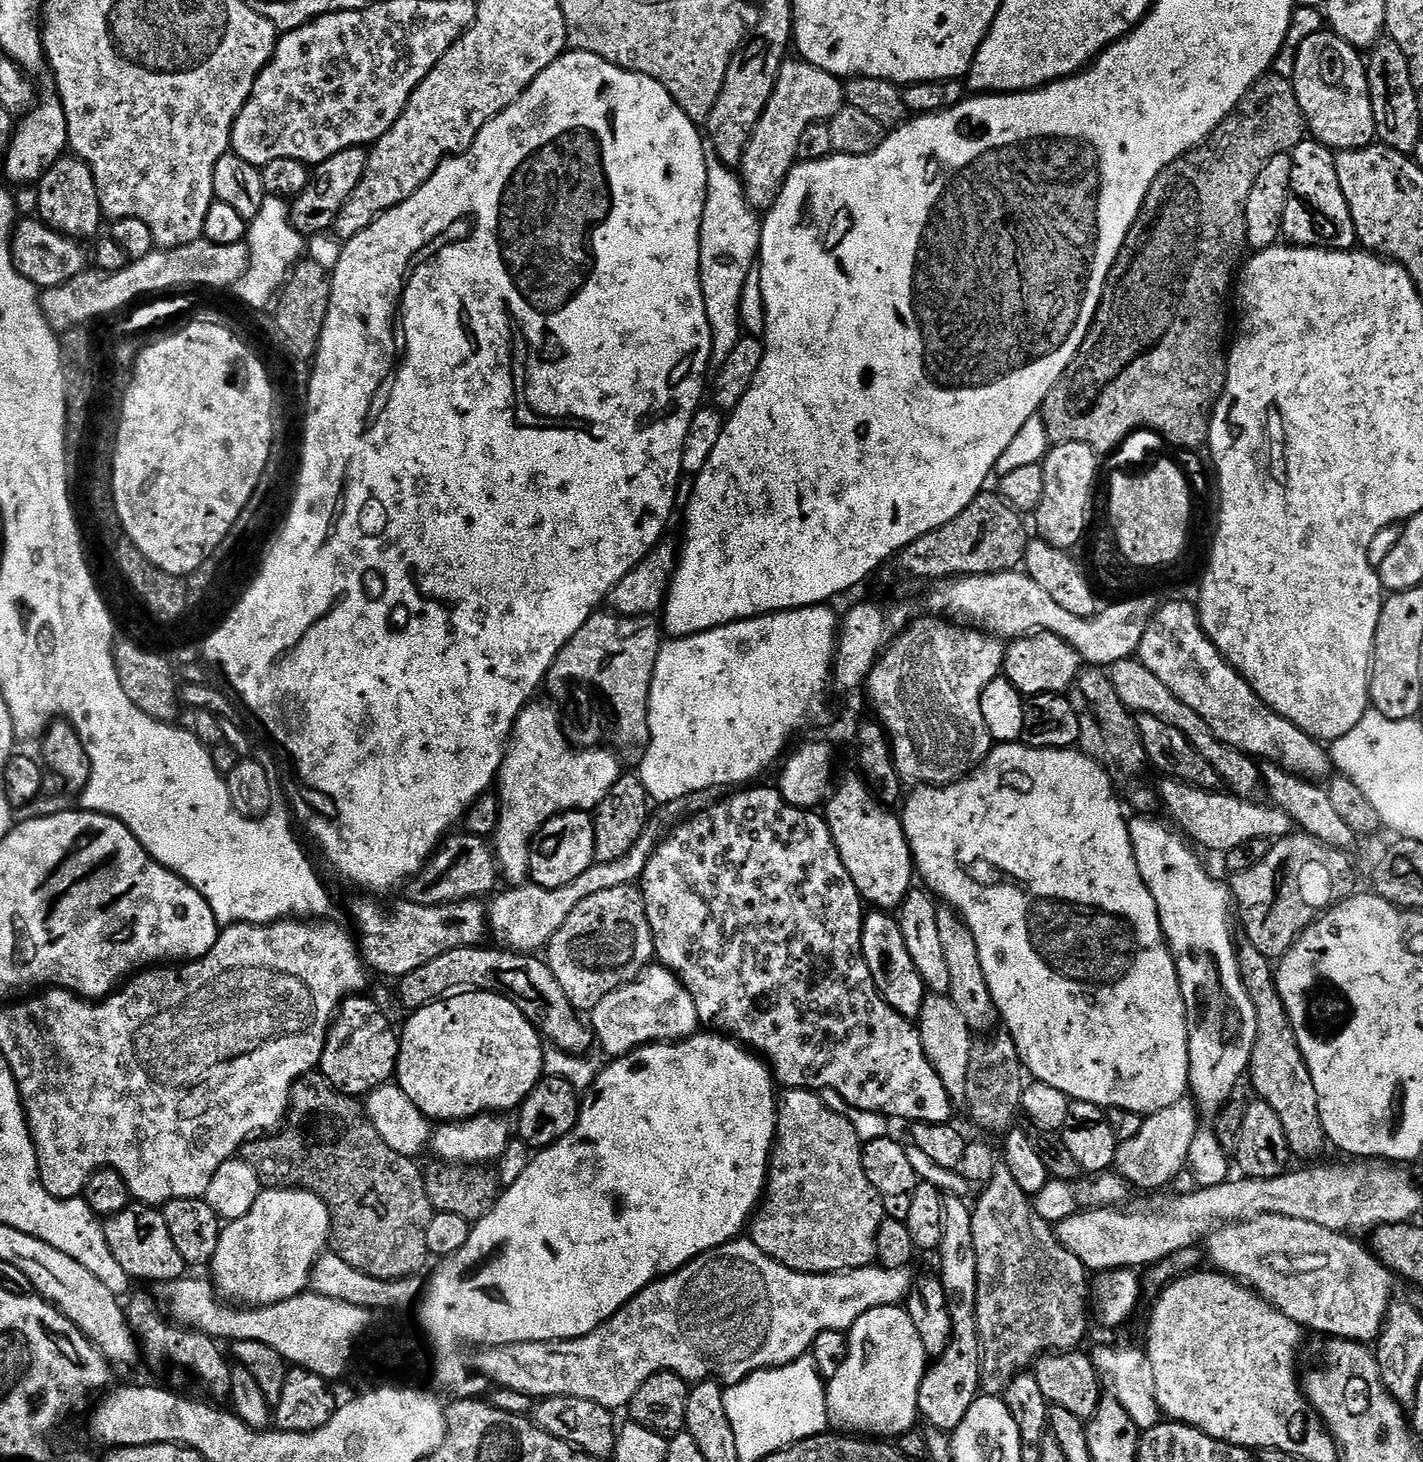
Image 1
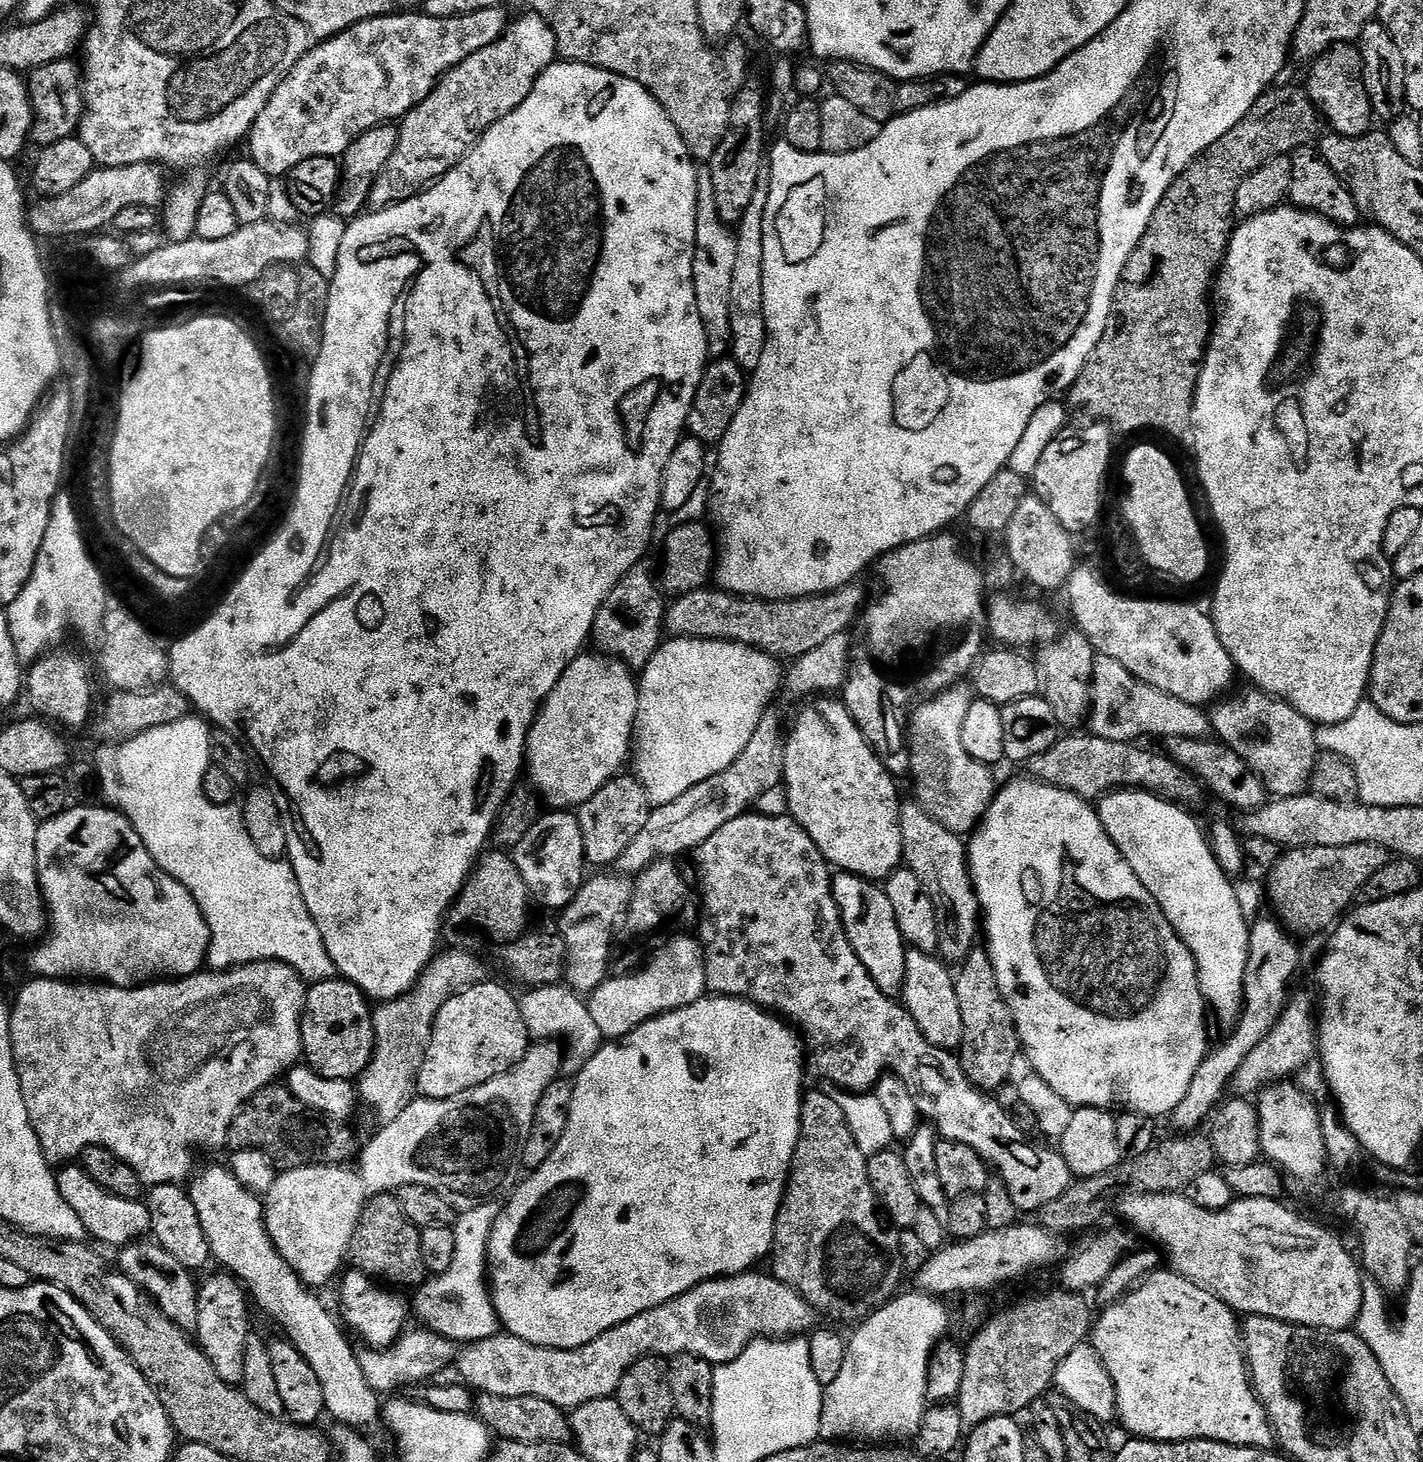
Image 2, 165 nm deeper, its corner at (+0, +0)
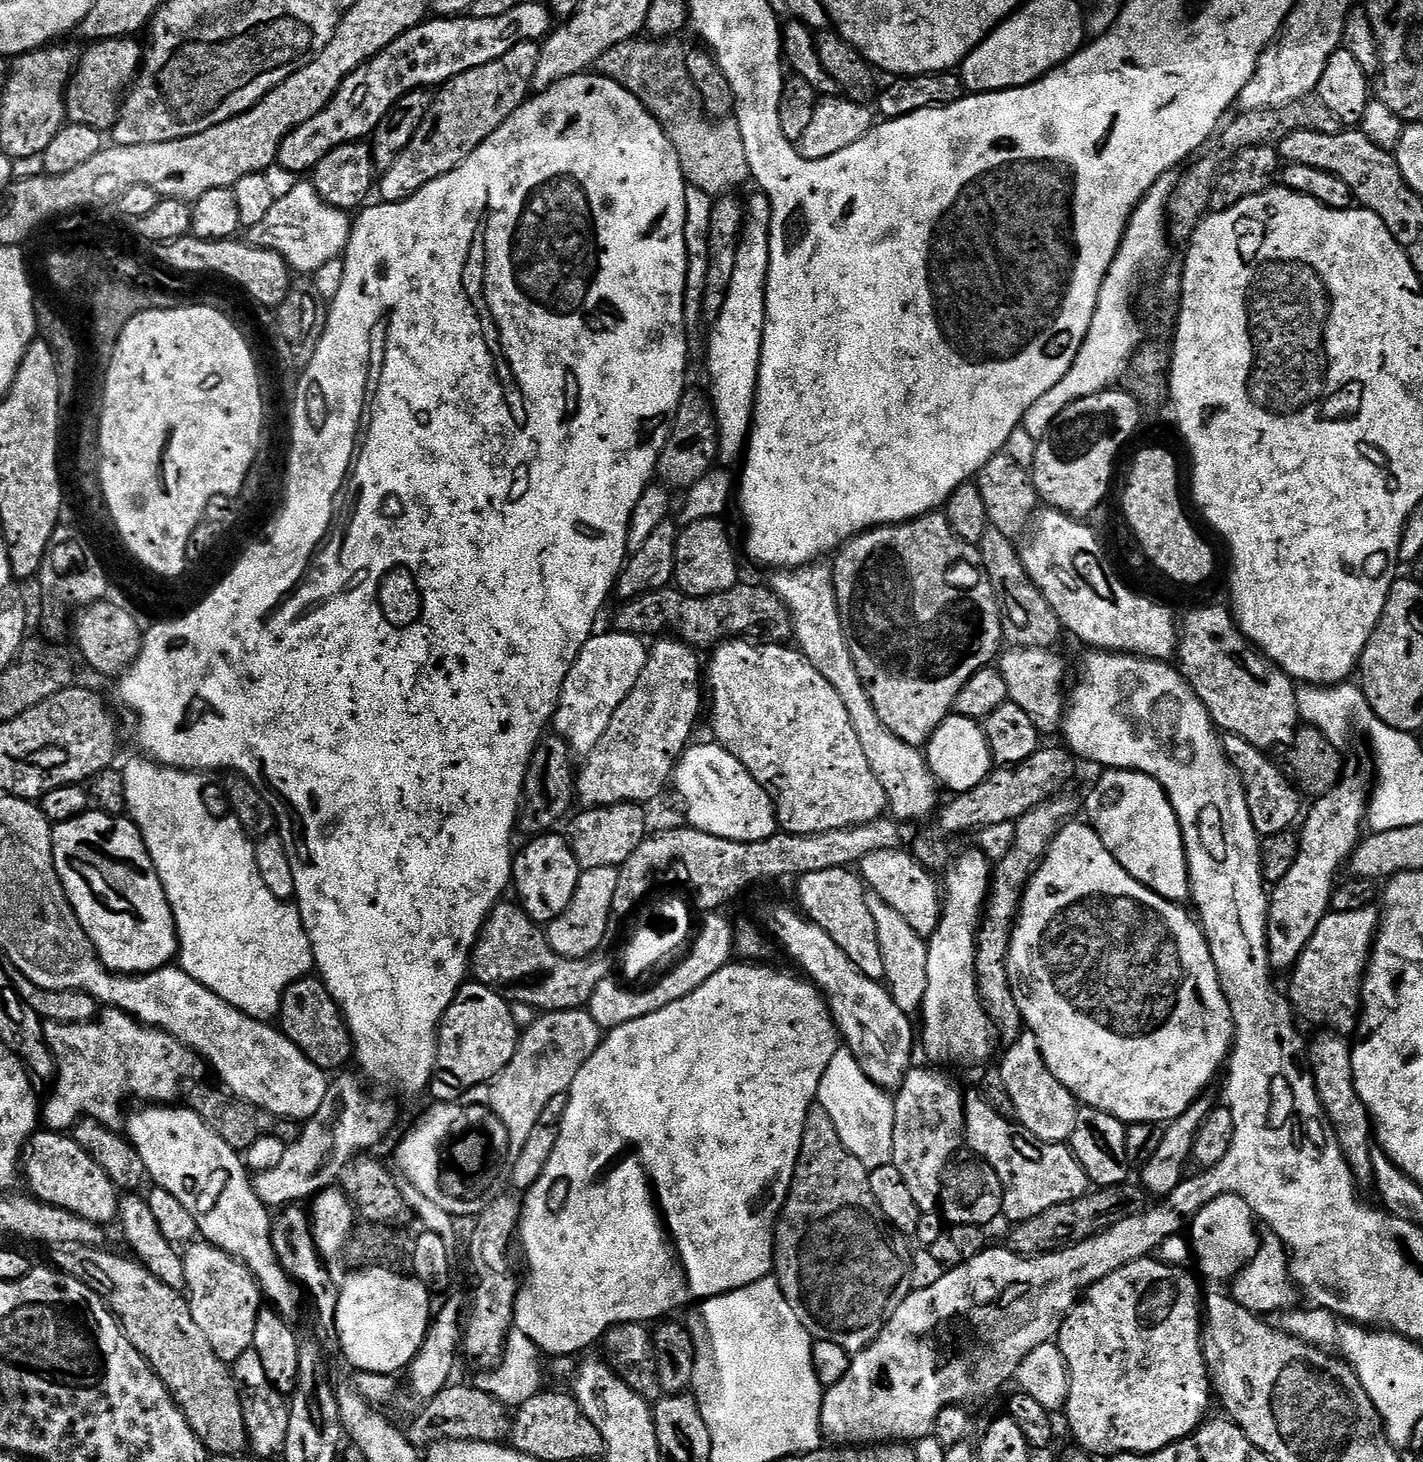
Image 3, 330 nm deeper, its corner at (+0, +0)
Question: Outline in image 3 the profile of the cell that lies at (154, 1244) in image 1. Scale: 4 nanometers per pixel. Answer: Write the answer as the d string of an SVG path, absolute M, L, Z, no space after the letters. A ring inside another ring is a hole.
M51 1130L37 1131L22 1153L22 1176L25 1181L28 1179L31 1195L36 1199L70 1210L70 1214L78 1214L78 1218L108 1226L120 1215L121 1193L115 1182L71 1135Z

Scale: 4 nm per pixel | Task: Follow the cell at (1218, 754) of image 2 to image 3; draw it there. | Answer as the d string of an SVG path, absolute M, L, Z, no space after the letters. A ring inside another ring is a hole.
M1225 735L1222 740L1224 746L1224 753L1228 755L1236 773L1240 775L1240 781L1244 784L1244 793L1246 794L1246 802L1250 810L1250 822L1254 822L1254 830L1256 835L1263 838L1265 836L1273 836L1279 832L1287 832L1293 827L1292 823L1299 821L1302 816L1302 808L1300 812L1300 800L1302 801L1301 793L1298 791L1295 783L1286 775L1285 769L1280 768L1271 760L1267 751L1255 748L1250 742L1246 742L1237 736Z

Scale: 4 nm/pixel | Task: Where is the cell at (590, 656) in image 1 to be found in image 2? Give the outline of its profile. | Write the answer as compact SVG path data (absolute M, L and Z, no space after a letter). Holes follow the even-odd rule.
M648 562L635 564L614 586L594 618L591 639L600 643L599 651L619 658L633 670L643 670L659 650L666 636L666 596Z

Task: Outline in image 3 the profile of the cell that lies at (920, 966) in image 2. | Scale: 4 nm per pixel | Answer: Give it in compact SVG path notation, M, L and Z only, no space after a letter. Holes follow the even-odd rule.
M870 890L866 891L866 906L870 906L874 926L878 926L878 946L882 946L884 963L883 983L891 992L894 1002L898 1002L900 1009L909 1014L919 1013L926 994L928 941L925 937L914 934L914 929L891 906L886 906L886 902L878 898L878 894Z

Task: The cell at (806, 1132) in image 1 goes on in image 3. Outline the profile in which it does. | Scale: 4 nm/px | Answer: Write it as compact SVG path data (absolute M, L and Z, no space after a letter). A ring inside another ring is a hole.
M819 1102L806 1114L802 1146L794 1170L792 1185L776 1222L776 1254L774 1275L780 1283L790 1310L798 1314L798 1322L816 1340L837 1343L848 1353L861 1352L882 1334L882 1330L894 1318L898 1306L913 1289L911 1264L913 1249L878 1210L874 1193L870 1191L869 1169L842 1146L838 1130Z

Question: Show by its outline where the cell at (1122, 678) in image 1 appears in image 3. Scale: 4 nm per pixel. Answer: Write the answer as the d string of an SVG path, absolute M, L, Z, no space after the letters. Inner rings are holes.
M1009 647L1007 651L999 657L998 671L1006 682L1009 701L1020 706L1041 733L1048 734L1055 728L1057 731L1061 727L1066 707L1065 693L1060 693L1060 683L1064 680L1063 660L1055 656L1055 651L1046 648Z

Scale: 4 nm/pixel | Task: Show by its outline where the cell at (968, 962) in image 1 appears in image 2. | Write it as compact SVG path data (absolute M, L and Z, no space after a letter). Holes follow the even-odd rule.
M916 802L905 803L901 807L900 825L902 826L904 864L914 874L918 874L926 894L930 894L930 898L934 902L934 910L938 918L939 959L952 966L959 965L972 953L973 948L977 947L976 935L979 937L982 932L982 913L976 888L972 884L972 875L968 869L968 850L965 841L946 826L942 826L942 822L938 822Z

